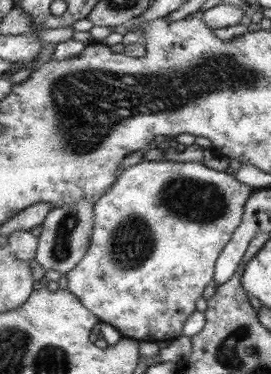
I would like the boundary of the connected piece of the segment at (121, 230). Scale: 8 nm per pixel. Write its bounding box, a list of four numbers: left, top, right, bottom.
[65,159,253,342]

